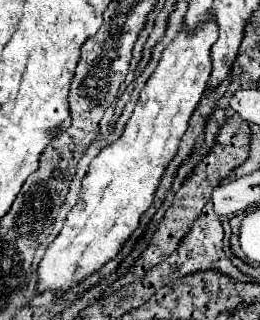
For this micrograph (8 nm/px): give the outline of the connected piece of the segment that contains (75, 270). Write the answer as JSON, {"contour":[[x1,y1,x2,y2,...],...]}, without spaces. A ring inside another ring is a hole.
{"contour":[[213,22,201,24,197,32,187,32,187,28,183,26,177,38,173,40,173,44,163,52,157,70,153,72,153,76,141,90,139,102,125,126,125,132,121,134,119,140,105,146,99,152,99,156,91,162,89,172,83,178,77,204,69,210,59,236,47,246,45,256,37,268,39,294,51,292,55,298,61,298,63,294,69,292,69,288,83,282,87,276,95,274,109,260,113,260,123,248,123,244,127,242,127,238,135,232,135,228,139,226,141,214,153,204,153,196,165,174,165,168,177,154,179,142,187,130,187,122,207,88,209,74,211,74,211,46,215,44,215,40,217,40,217,26]]}

